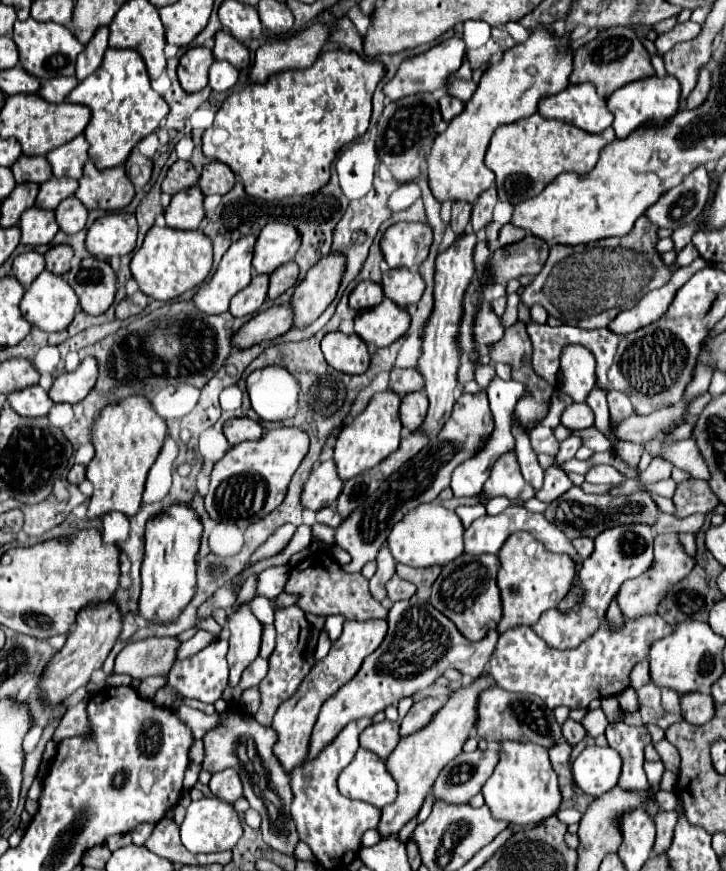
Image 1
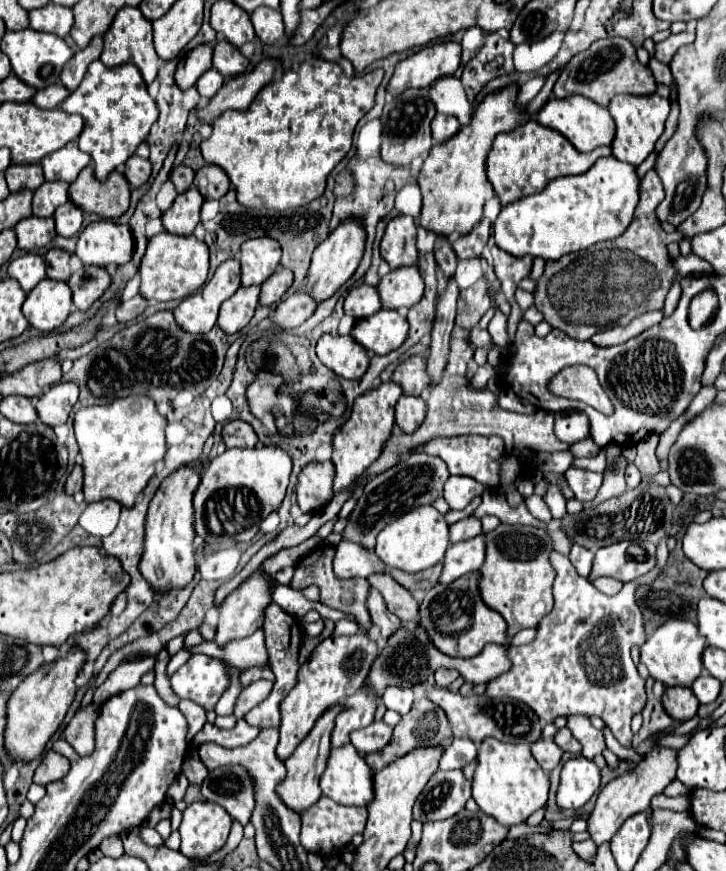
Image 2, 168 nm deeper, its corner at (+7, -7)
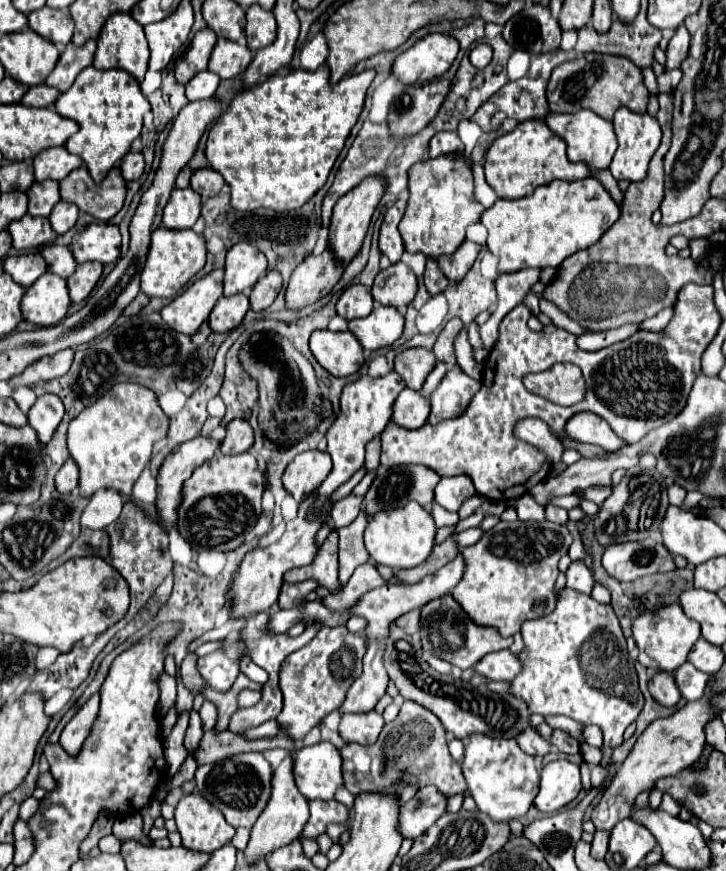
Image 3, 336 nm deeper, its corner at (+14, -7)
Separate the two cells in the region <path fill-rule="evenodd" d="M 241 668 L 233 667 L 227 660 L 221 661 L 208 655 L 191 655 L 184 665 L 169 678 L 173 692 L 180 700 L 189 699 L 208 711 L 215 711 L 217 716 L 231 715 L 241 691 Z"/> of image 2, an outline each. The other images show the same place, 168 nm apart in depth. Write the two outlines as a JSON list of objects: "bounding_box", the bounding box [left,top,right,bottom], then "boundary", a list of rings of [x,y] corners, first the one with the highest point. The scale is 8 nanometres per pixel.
[{"bounding_box":[169,654,229,712],"boundary":[[[203,654],[191,655],[169,680],[180,700],[189,699],[207,712],[214,710],[229,685],[221,659]]]},{"bounding_box":[214,660,243,716],"boundary":[[[227,660],[222,661],[225,668],[227,668],[227,676],[229,676],[229,685],[224,690],[224,694],[220,697],[220,700],[216,702],[214,711],[217,716],[231,715],[238,698],[238,694],[241,691],[241,678],[243,671],[241,668],[233,667],[231,662]]]}]

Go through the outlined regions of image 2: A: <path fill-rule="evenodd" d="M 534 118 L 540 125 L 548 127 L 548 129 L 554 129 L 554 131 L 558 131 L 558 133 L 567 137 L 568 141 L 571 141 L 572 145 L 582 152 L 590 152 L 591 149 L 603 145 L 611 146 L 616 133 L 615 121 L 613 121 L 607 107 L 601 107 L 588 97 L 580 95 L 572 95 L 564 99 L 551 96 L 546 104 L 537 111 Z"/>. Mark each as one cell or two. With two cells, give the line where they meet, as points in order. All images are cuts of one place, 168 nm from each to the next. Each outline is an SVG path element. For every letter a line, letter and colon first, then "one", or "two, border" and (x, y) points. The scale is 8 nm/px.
A: one

